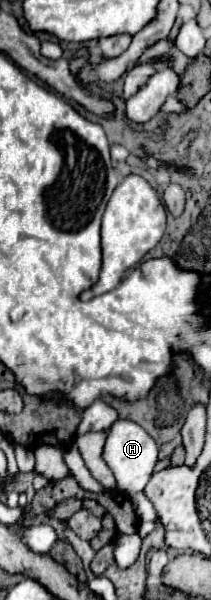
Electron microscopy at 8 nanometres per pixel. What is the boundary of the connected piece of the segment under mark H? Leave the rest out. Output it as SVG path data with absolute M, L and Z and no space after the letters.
M120 419L110 429L110 435L104 445L104 459L116 477L118 493L132 497L134 493L144 491L144 487L148 485L152 471L154 471L154 465L158 461L158 445L140 425Z

